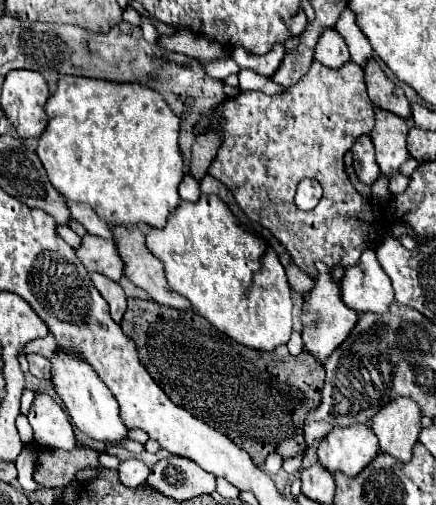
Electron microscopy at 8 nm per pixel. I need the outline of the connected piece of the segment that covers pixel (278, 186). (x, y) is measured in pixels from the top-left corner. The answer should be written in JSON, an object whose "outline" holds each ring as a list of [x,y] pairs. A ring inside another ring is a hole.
{"outline":[[[313,61],[305,77],[297,81],[297,85],[291,85],[285,95],[269,97],[257,91],[239,93],[233,99],[225,99],[217,109],[225,121],[221,125],[223,145],[219,147],[219,153],[209,167],[209,175],[231,189],[243,213],[247,213],[251,221],[261,223],[265,229],[269,229],[273,237],[283,247],[287,247],[293,261],[307,275],[313,275],[315,261],[323,261],[331,269],[339,263],[343,267],[355,265],[361,251],[367,249],[371,241],[375,243],[375,239],[379,239],[379,235],[385,231],[385,225],[381,225],[381,207],[377,205],[375,211],[373,205],[371,209],[371,203],[353,189],[349,177],[345,177],[343,167],[343,155],[351,149],[355,139],[363,133],[371,133],[375,125],[373,103],[367,97],[363,69],[351,61],[341,69],[329,69],[319,61]],[[305,177],[317,179],[323,187],[319,205],[309,213],[299,211],[297,205],[293,205],[295,189]]]}

